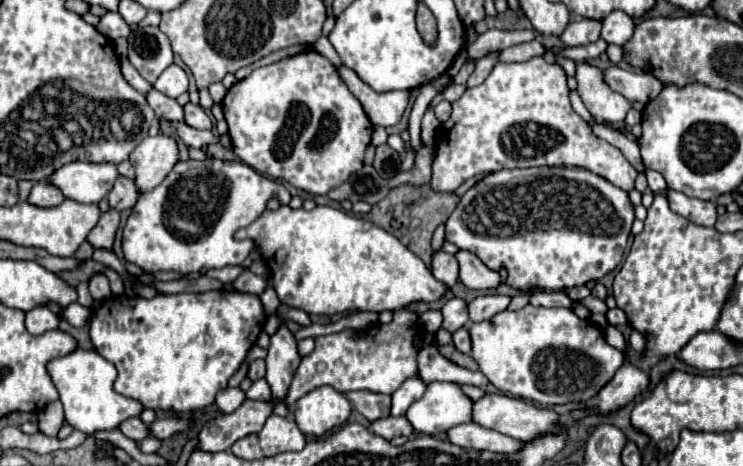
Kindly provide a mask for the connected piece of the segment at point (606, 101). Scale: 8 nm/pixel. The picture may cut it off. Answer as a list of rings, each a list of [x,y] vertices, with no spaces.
[[[587,63],[577,65],[577,93],[595,121],[605,125],[621,123],[631,109],[631,103],[607,87],[603,81],[603,71]]]

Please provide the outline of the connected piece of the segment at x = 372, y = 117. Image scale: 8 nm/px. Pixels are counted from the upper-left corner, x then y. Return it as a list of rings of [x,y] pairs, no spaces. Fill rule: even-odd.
[[[339,67],[339,77],[345,81],[349,91],[359,99],[363,105],[369,121],[373,125],[381,127],[391,127],[399,123],[407,101],[411,97],[409,91],[389,91],[389,93],[375,93],[369,85],[365,85],[357,73],[353,73],[347,67]]]

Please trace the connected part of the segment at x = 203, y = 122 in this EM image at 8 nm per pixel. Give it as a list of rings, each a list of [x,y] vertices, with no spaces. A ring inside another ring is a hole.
[[[193,103],[185,105],[185,123],[193,129],[211,129],[209,115],[203,111],[203,107],[193,105]]]

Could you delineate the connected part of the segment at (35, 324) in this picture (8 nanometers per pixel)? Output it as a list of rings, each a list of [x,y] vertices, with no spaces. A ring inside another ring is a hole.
[[[41,305],[41,307],[35,307],[35,309],[27,311],[25,325],[27,325],[27,331],[31,335],[43,335],[43,333],[59,327],[59,317],[49,307]]]

